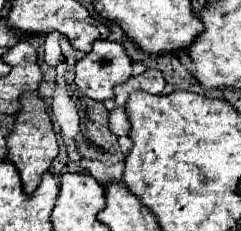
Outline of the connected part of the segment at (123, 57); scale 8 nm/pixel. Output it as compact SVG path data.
M98 39L92 51L76 63L76 85L94 101L114 99L114 85L132 75L130 65L132 61L122 43Z

